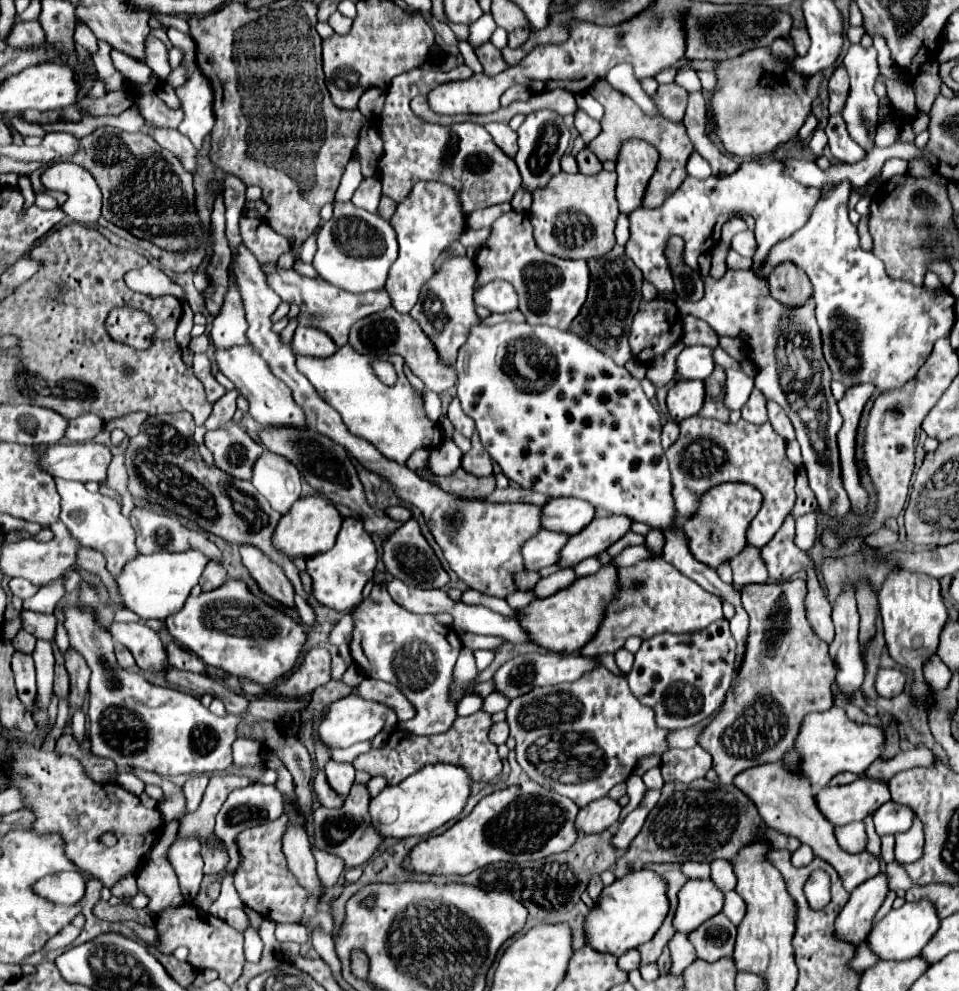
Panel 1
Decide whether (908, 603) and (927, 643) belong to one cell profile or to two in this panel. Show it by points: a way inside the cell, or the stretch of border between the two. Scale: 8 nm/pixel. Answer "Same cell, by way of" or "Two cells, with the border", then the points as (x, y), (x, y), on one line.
Same cell, by way of (927, 641)

